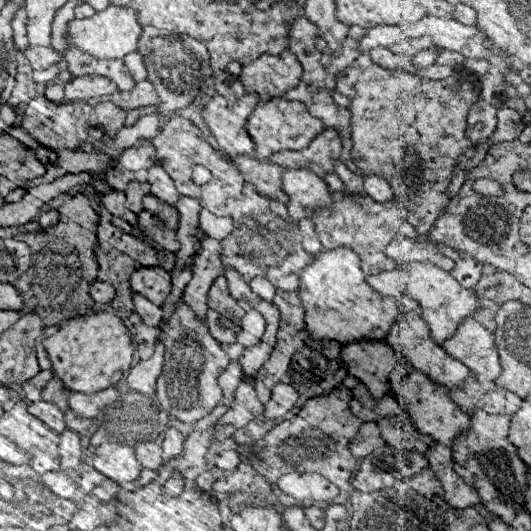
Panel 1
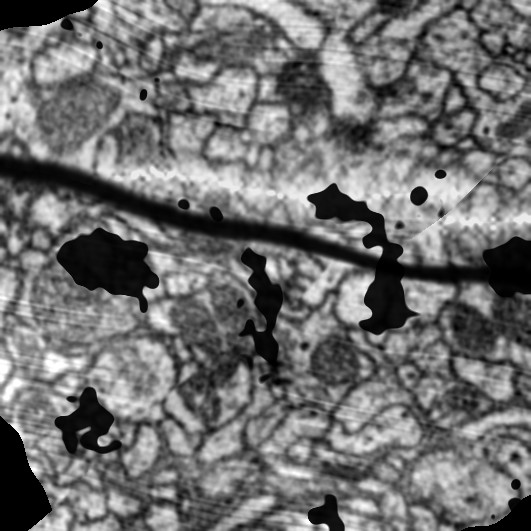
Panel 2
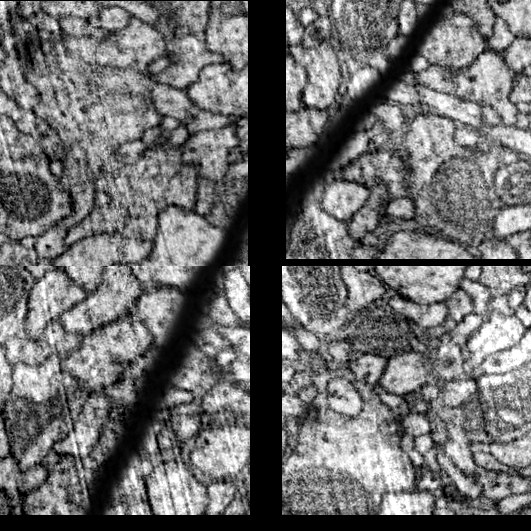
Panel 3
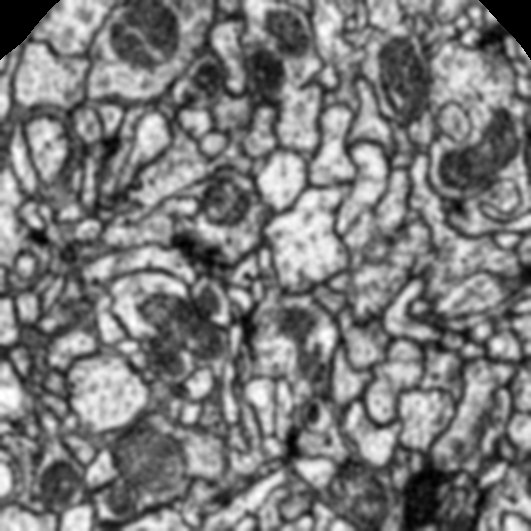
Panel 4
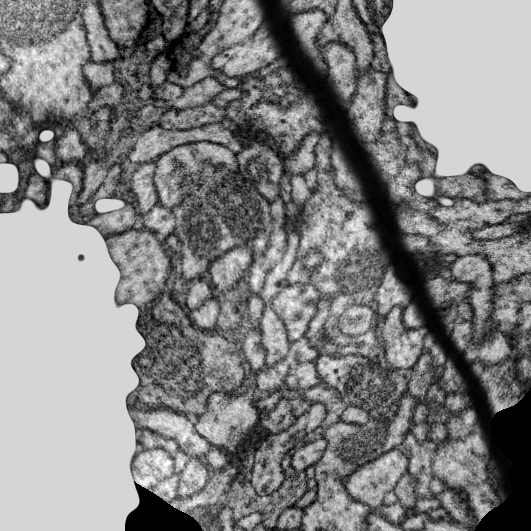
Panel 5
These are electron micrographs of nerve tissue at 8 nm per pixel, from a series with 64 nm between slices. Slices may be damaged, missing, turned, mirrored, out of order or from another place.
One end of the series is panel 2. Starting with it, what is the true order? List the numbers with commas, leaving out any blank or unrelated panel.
2, 5, 4, 3, 1

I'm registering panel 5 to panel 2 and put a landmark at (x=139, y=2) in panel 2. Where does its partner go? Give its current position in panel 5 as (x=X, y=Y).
(x=478, y=454)

